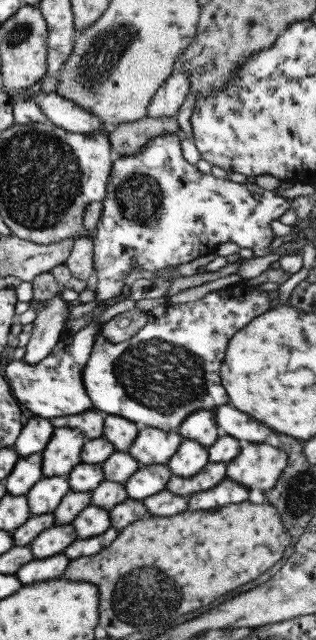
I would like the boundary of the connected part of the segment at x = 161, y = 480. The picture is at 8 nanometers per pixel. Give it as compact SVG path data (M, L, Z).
M138 465L137 471L124 483L125 495L140 501L165 489L171 475L167 465Z

